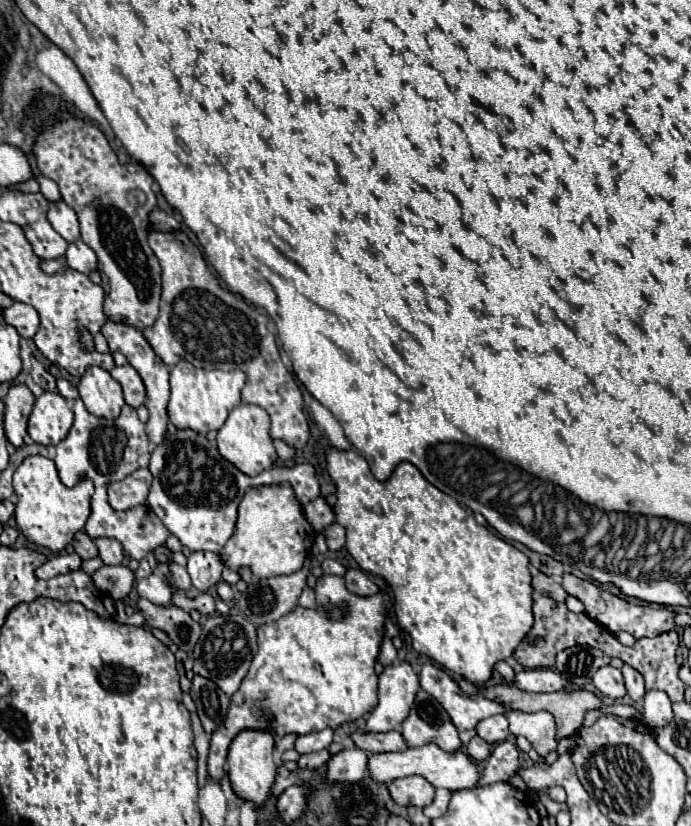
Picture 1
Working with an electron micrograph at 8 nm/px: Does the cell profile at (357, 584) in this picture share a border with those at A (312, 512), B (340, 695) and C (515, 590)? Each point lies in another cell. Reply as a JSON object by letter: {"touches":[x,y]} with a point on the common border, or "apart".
{"A":"apart","B":{"touches":[356,593]},"C":{"touches":[367,572]}}

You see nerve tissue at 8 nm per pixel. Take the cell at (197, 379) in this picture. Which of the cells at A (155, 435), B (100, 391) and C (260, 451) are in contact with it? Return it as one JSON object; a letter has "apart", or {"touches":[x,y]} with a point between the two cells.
{"A":{"touches":[169,395]},"B":"apart","C":{"touches":[228,416]}}

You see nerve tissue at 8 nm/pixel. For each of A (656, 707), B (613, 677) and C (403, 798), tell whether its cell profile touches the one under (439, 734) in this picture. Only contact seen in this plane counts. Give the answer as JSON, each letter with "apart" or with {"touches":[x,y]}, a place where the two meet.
{"A":"apart","B":"apart","C":"apart"}

